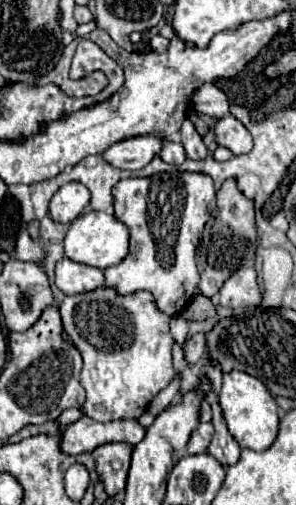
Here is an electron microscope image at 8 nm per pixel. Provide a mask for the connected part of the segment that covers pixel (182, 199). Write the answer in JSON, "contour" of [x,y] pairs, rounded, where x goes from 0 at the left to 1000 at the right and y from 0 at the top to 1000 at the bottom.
{"contour":[[[551,341],[510,352],[422,352],[402,356],[382,372],[389,392],[389,428],[422,440],[443,455],[436,503],[389,527],[355,531],[355,566],[395,570],[402,582],[443,582],[463,574],[497,574],[524,586],[530,610],[571,626],[605,622],[666,578],[672,539],[659,519],[659,495],[693,440],[713,428],[713,408],[726,408],[726,372],[699,345],[645,341]]]}

